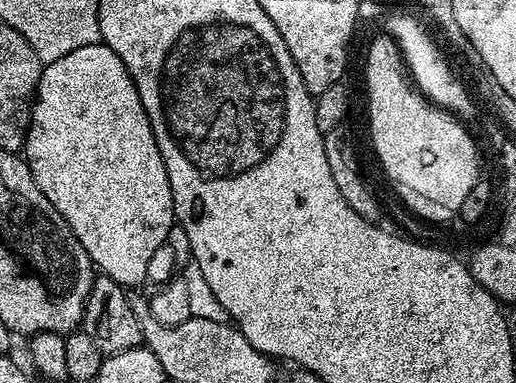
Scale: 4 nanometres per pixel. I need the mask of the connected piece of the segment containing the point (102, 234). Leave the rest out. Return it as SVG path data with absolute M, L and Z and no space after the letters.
M104 43L79 47L75 51L71 51L71 55L63 55L63 59L50 61L42 68L41 78L37 84L37 96L33 98L33 114L25 136L23 156L39 191L43 191L43 195L47 195L51 207L55 207L55 211L59 211L59 215L63 215L63 219L71 227L75 239L79 239L83 251L87 251L94 266L104 276L115 279L121 285L140 286L137 284L148 275L149 264L152 263L153 256L168 242L169 232L175 224L173 196L171 195L171 183L167 179L167 167L163 163L163 155L159 155L159 143L155 139L155 131L151 131L151 119L147 119L147 111L139 99L139 91L127 71L123 59L119 59L119 55L115 55L115 51L111 51L111 47L107 47Z

